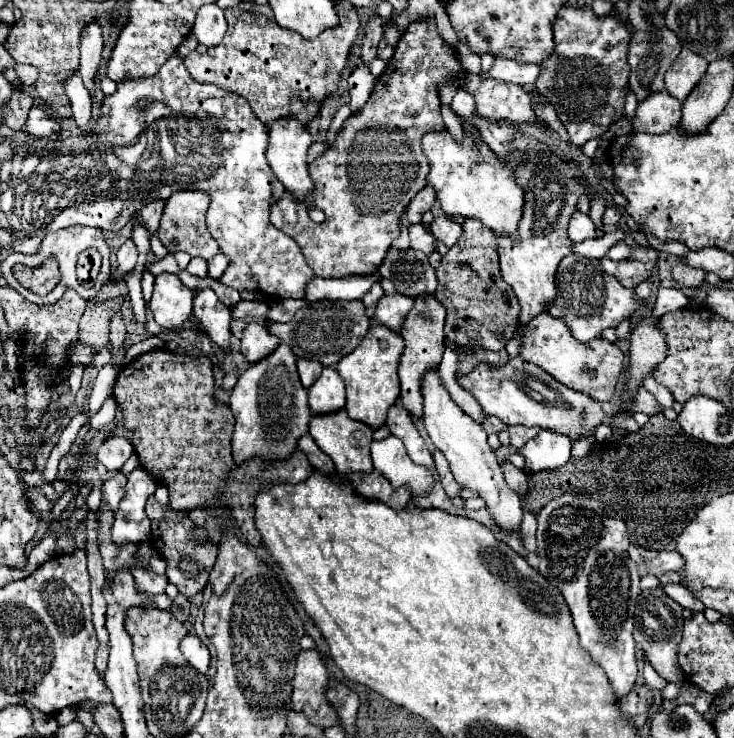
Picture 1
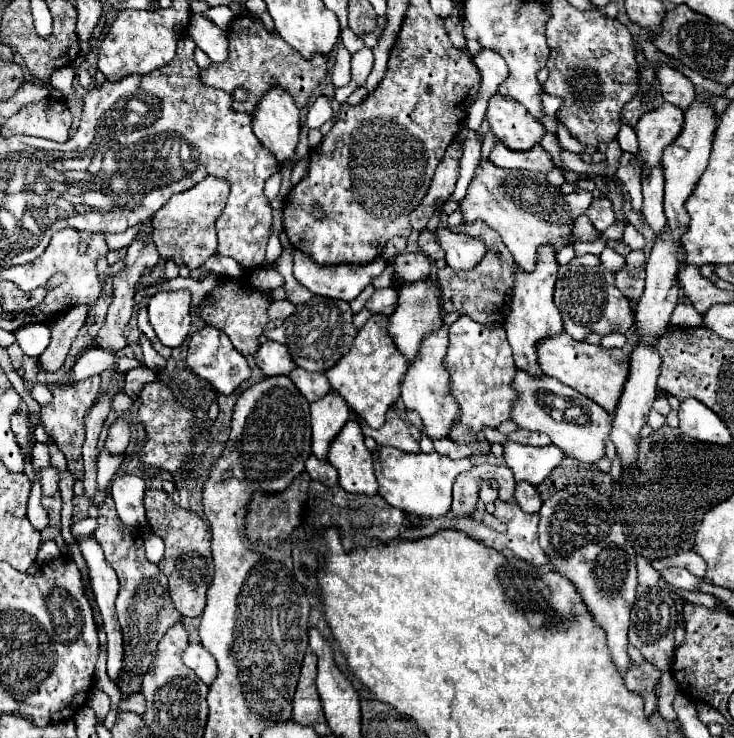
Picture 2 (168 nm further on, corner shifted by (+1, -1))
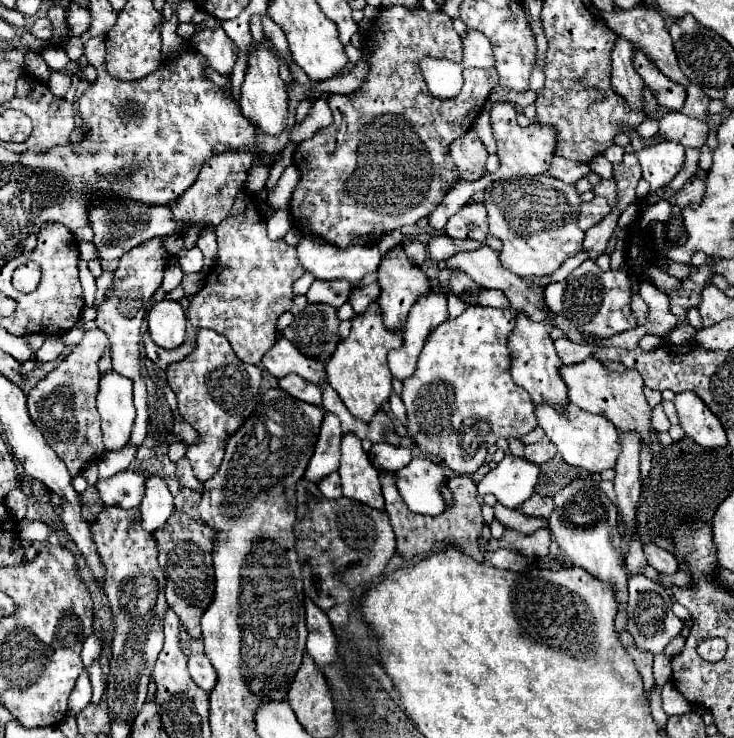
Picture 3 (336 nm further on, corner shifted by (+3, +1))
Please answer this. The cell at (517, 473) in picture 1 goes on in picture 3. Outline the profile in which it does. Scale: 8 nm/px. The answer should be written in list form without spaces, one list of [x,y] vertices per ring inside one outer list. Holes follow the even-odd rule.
[[[533,494],[529,500],[523,502],[521,512],[527,516],[539,516],[539,518],[547,518],[551,516],[551,512],[555,510],[555,502],[551,496],[541,496],[541,494]]]

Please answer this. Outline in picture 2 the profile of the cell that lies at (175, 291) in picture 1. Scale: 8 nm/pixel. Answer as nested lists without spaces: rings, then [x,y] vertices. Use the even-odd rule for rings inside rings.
[[[187,290],[157,292],[149,298],[149,322],[157,338],[169,346],[181,346],[191,328],[191,296]]]

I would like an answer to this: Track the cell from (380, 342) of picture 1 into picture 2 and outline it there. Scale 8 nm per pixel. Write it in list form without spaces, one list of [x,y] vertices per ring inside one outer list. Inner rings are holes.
[[[373,314],[369,322],[359,330],[349,354],[333,366],[333,370],[327,370],[327,378],[331,382],[331,388],[337,390],[363,422],[367,422],[371,428],[385,424],[387,410],[397,402],[399,398],[399,386],[401,378],[407,370],[407,360],[399,350],[395,350],[395,342],[389,338],[387,332],[387,318],[381,314]]]

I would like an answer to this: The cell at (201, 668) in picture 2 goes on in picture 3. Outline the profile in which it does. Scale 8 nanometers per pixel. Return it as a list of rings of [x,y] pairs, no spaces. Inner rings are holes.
[[[191,654],[189,656],[189,674],[193,678],[193,682],[203,688],[205,692],[211,692],[217,684],[217,674],[215,668],[211,666],[209,658],[205,654]]]

